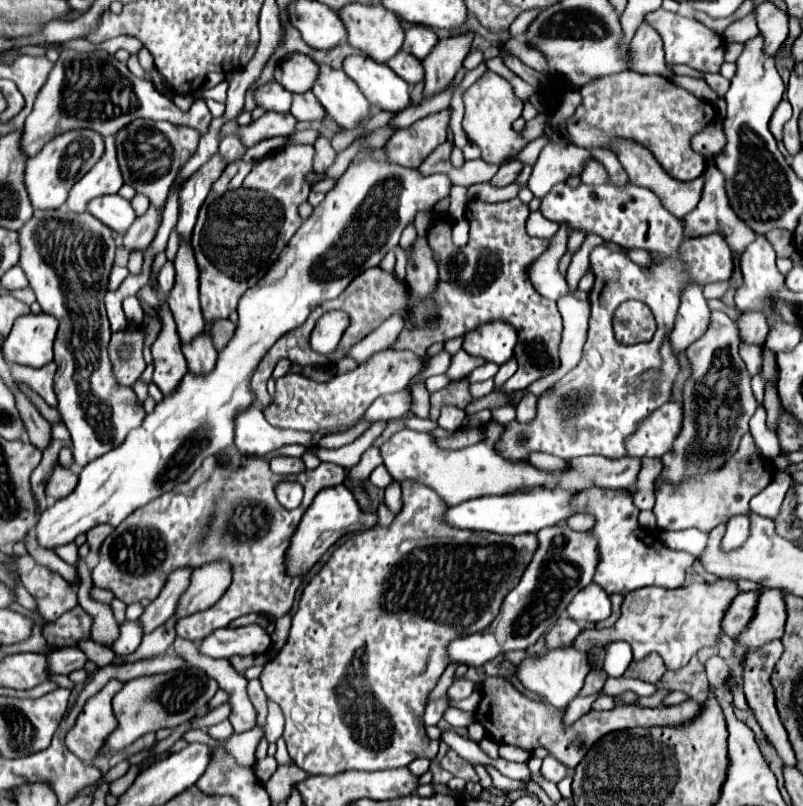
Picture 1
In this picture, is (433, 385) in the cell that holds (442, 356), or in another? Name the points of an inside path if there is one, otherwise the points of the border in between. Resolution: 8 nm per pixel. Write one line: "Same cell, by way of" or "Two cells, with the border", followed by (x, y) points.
Two cells, with the border (424, 380), (427, 380), (429, 377), (435, 375), (446, 373)

